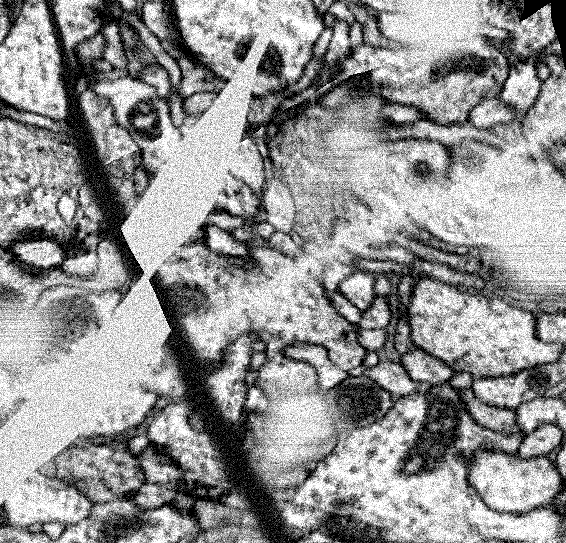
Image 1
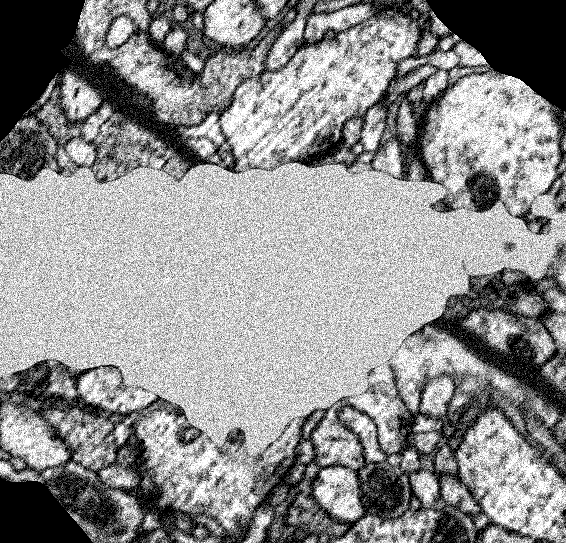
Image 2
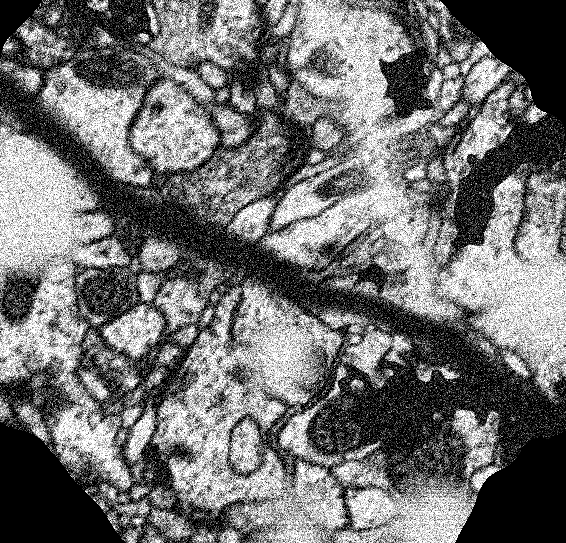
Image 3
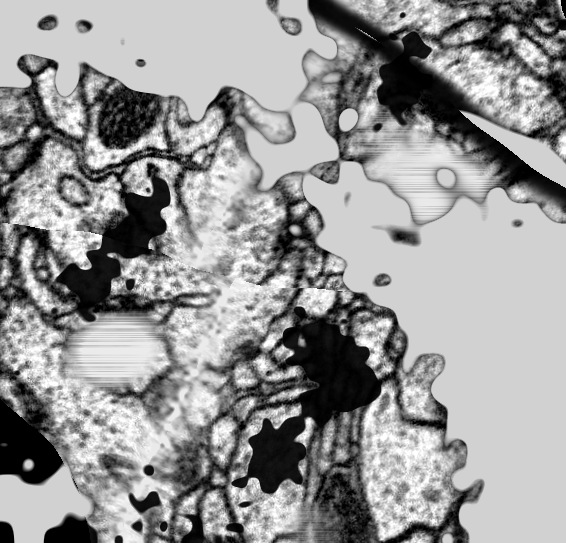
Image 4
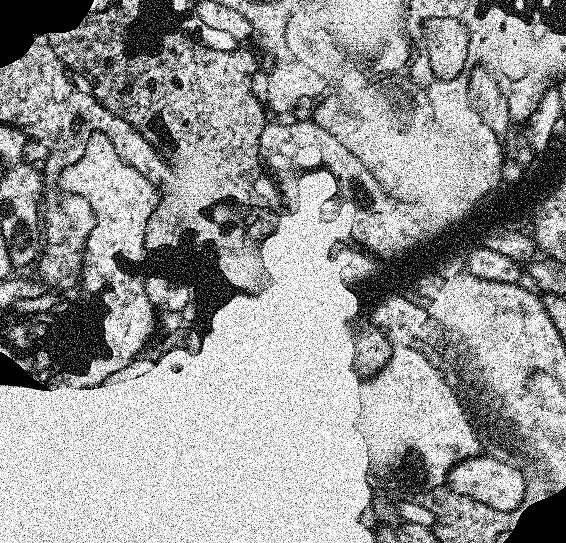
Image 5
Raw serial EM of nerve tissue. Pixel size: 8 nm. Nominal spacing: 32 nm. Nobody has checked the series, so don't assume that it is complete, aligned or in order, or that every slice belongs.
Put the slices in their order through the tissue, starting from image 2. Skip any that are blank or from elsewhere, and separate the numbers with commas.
2, 4, 1, 3, 5

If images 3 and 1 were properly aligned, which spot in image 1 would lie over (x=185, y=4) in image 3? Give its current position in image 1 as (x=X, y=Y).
(x=465, y=79)

